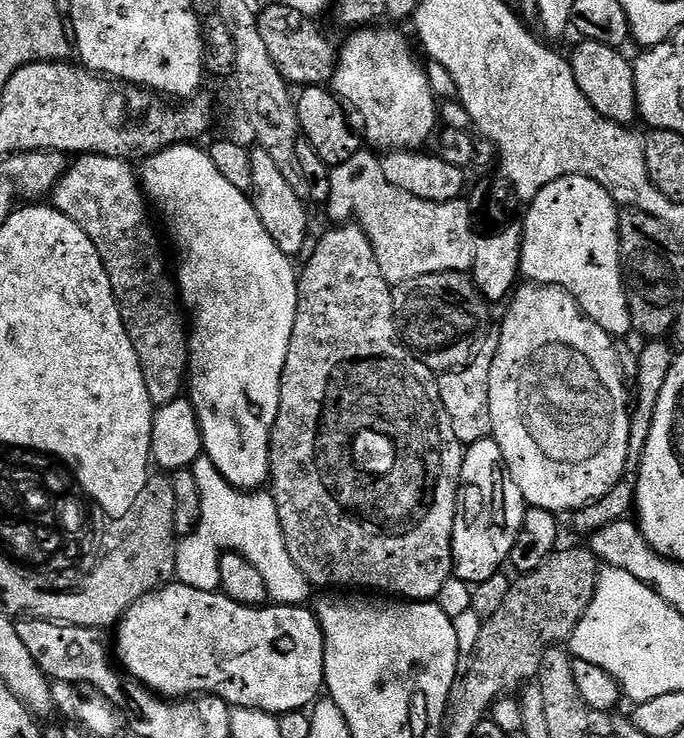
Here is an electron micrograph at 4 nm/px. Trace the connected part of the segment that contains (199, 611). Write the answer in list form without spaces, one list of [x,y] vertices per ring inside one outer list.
[[[173,582],[156,588],[150,594],[138,598],[134,606],[124,613],[118,627],[115,629],[114,652],[122,665],[123,671],[132,679],[155,692],[156,695],[165,698],[191,698],[193,696],[217,696],[222,698],[232,708],[253,708],[256,712],[296,712],[299,708],[311,709],[321,699],[324,687],[324,635],[320,619],[315,611],[308,606],[294,604],[276,604],[262,608],[251,608],[234,602],[220,590],[207,592],[206,590],[194,590],[194,586],[186,586],[179,582]]]

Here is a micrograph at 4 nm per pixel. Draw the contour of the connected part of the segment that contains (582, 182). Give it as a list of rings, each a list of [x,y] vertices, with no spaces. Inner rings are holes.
[[[573,174],[563,176],[554,182],[550,182],[550,186],[546,186],[541,190],[535,198],[527,205],[528,213],[522,219],[522,227],[524,237],[522,238],[522,254],[520,255],[520,274],[525,281],[533,284],[548,284],[552,288],[561,288],[569,292],[578,302],[578,306],[583,312],[594,322],[598,322],[598,326],[602,326],[602,330],[606,330],[613,338],[624,338],[627,332],[633,331],[632,319],[630,318],[630,310],[628,309],[628,295],[624,289],[624,274],[620,270],[620,239],[618,238],[618,218],[620,213],[618,205],[612,199],[611,194],[601,186],[598,182],[594,182],[589,176],[583,174]]]

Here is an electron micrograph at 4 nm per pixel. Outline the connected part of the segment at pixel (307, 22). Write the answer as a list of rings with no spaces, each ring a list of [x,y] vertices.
[[[270,5],[259,9],[258,19],[260,33],[270,50],[270,58],[274,58],[289,85],[324,86],[331,81],[332,75],[337,72],[338,48],[320,33],[313,17],[304,16],[288,6]]]

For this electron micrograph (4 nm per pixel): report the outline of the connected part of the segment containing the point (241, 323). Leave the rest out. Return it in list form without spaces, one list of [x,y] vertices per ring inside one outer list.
[[[195,143],[176,144],[173,148],[162,150],[156,156],[147,157],[142,167],[142,187],[144,195],[158,211],[164,215],[168,223],[168,232],[176,236],[176,252],[180,255],[180,261],[174,264],[174,279],[178,285],[178,295],[183,307],[196,321],[191,321],[190,335],[188,338],[188,374],[186,377],[186,392],[190,397],[194,410],[198,414],[198,422],[204,439],[204,455],[224,475],[226,482],[230,482],[235,488],[241,490],[260,490],[269,483],[272,467],[270,466],[270,450],[272,449],[272,431],[274,422],[278,418],[278,406],[280,405],[280,383],[282,382],[282,370],[286,366],[286,354],[290,346],[290,334],[294,330],[294,318],[298,310],[298,279],[297,269],[293,261],[283,252],[278,250],[274,238],[266,234],[266,226],[258,218],[258,210],[250,199],[249,193],[238,190],[231,182],[222,178],[218,166],[214,166],[211,155],[204,152]]]

